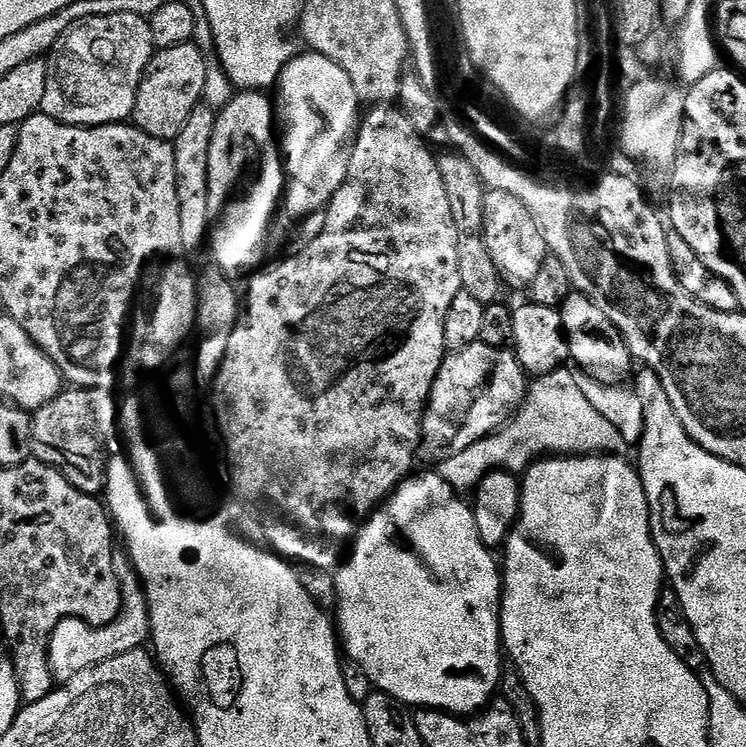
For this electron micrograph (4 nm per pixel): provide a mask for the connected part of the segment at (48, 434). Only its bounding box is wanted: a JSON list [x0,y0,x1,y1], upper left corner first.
[32,387,118,497]

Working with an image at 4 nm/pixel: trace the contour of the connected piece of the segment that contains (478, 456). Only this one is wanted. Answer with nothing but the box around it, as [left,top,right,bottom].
[438,366,626,490]

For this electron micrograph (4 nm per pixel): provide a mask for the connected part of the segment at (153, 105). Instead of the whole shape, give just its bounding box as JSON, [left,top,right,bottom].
[130,43,210,142]

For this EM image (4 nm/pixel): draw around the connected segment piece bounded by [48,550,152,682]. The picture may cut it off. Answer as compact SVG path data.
M123 550L114 551L114 574L118 578L122 594L122 606L114 622L96 628L93 624L87 624L84 620L71 616L58 622L58 626L52 631L52 637L48 643L48 664L52 667L52 675L57 681L73 680L78 674L110 658L118 658L118 654L130 654L130 650L144 648L149 643L152 622L148 598L131 558Z

